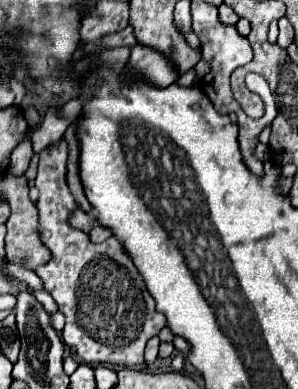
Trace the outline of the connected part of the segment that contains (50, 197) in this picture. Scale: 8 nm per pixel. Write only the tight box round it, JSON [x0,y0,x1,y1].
[33,140,165,368]

